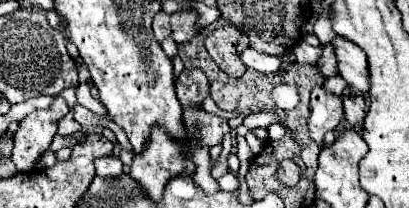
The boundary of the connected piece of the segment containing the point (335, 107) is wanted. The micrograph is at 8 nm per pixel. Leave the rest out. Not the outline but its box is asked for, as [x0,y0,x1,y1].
[308,85,344,145]

